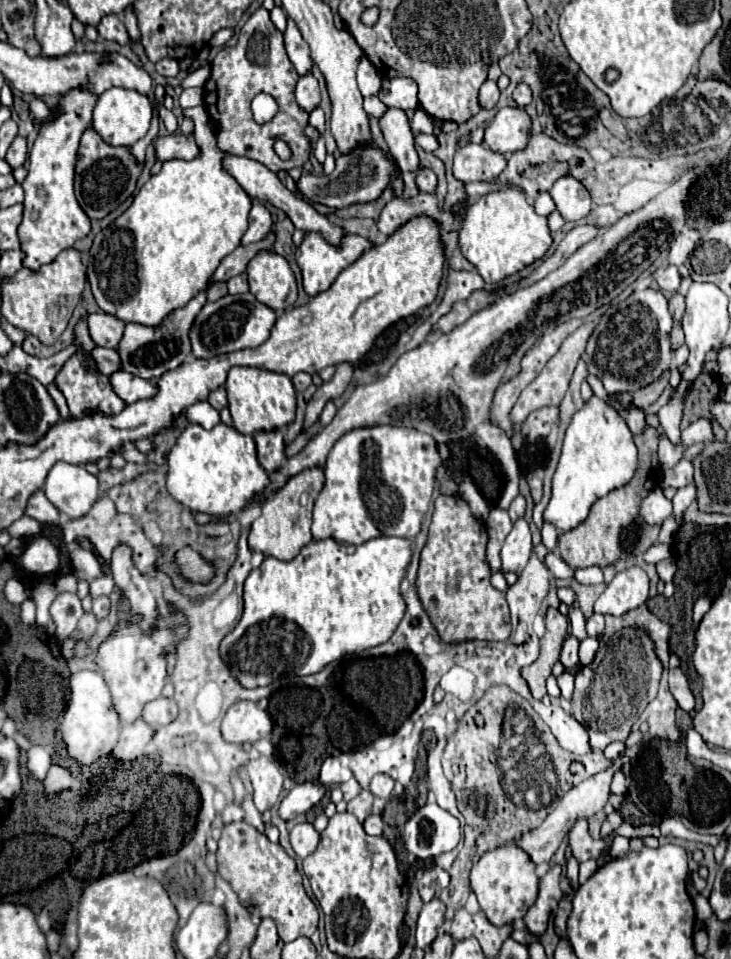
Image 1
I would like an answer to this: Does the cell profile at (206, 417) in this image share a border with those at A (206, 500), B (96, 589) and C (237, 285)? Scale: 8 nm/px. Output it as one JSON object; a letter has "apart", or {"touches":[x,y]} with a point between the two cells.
{"A":{"touches":[203,426]},"B":"apart","C":"apart"}

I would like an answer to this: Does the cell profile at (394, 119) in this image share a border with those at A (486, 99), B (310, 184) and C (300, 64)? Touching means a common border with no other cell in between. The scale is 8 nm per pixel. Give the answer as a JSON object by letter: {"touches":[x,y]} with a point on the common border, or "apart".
{"A":"apart","B":{"touches":[396,163]},"C":"apart"}

